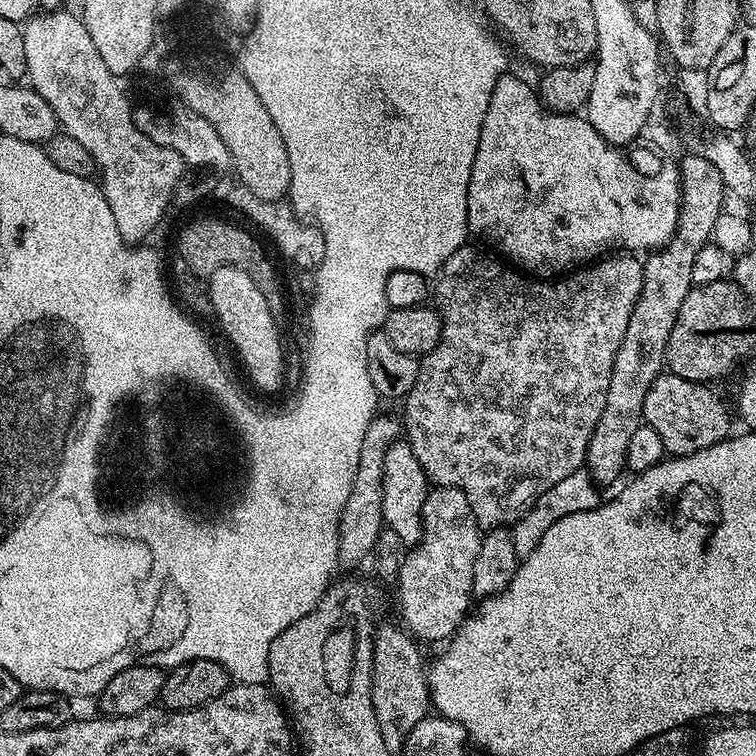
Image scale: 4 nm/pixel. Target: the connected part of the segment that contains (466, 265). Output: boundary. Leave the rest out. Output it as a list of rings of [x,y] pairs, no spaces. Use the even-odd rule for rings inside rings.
[[[465,246],[454,250],[454,254],[450,254],[450,258],[442,266],[434,284],[434,307],[440,314],[444,329],[438,346],[434,346],[434,350],[427,352],[420,360],[418,378],[402,400],[402,428],[406,433],[406,443],[414,450],[414,458],[418,458],[422,470],[435,487],[457,488],[462,490],[462,494],[466,494],[466,498],[472,503],[476,520],[484,530],[515,524],[533,508],[538,498],[542,498],[542,494],[546,494],[546,490],[550,490],[550,486],[558,486],[562,478],[585,467],[584,459],[590,446],[590,436],[598,426],[598,418],[602,418],[602,410],[606,410],[606,394],[610,390],[614,358],[626,334],[630,314],[638,302],[644,281],[644,265],[632,254],[612,254],[607,258],[597,259],[594,266],[584,266],[573,271],[567,278],[552,279],[533,278],[519,271],[511,272],[507,263],[501,262],[495,255],[492,256],[487,256],[471,246]]]

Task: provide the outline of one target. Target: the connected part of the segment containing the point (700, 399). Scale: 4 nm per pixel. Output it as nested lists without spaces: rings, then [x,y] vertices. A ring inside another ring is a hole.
[[[667,370],[646,390],[643,423],[654,428],[662,438],[662,446],[669,457],[689,456],[698,450],[706,450],[718,442],[729,439],[733,431],[728,421],[728,408],[707,383],[699,384]],[[729,431],[729,432],[728,432]]]

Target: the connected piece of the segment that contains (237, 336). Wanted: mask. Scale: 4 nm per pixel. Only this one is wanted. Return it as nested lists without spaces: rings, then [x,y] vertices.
[[[232,268],[214,270],[214,274],[207,277],[206,283],[210,302],[214,305],[214,317],[224,327],[229,342],[236,347],[236,352],[252,379],[251,383],[263,388],[276,388],[277,379],[286,380],[280,369],[282,357],[276,353],[276,347],[281,341],[276,330],[277,317],[270,314],[270,306],[266,306],[262,290],[258,290],[244,271]]]

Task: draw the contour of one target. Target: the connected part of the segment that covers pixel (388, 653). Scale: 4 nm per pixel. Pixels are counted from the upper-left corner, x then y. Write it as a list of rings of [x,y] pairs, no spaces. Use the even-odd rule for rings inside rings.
[[[381,623],[376,630],[374,642],[374,666],[372,667],[372,701],[374,714],[378,718],[378,726],[382,730],[382,738],[386,742],[389,753],[396,754],[404,747],[404,739],[422,722],[422,718],[429,715],[430,697],[428,694],[428,674],[426,660],[420,653],[421,645],[403,627],[395,628],[392,624]]]

